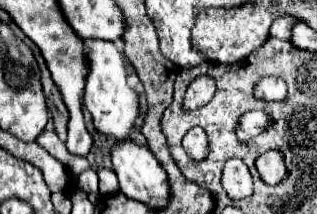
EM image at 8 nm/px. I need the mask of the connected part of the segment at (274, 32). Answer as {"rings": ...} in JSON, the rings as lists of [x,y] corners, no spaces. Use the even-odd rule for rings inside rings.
{"rings":[[[294,16],[278,18],[270,27],[270,36],[289,42],[291,38],[291,26],[297,21],[299,21],[299,19]]]}

